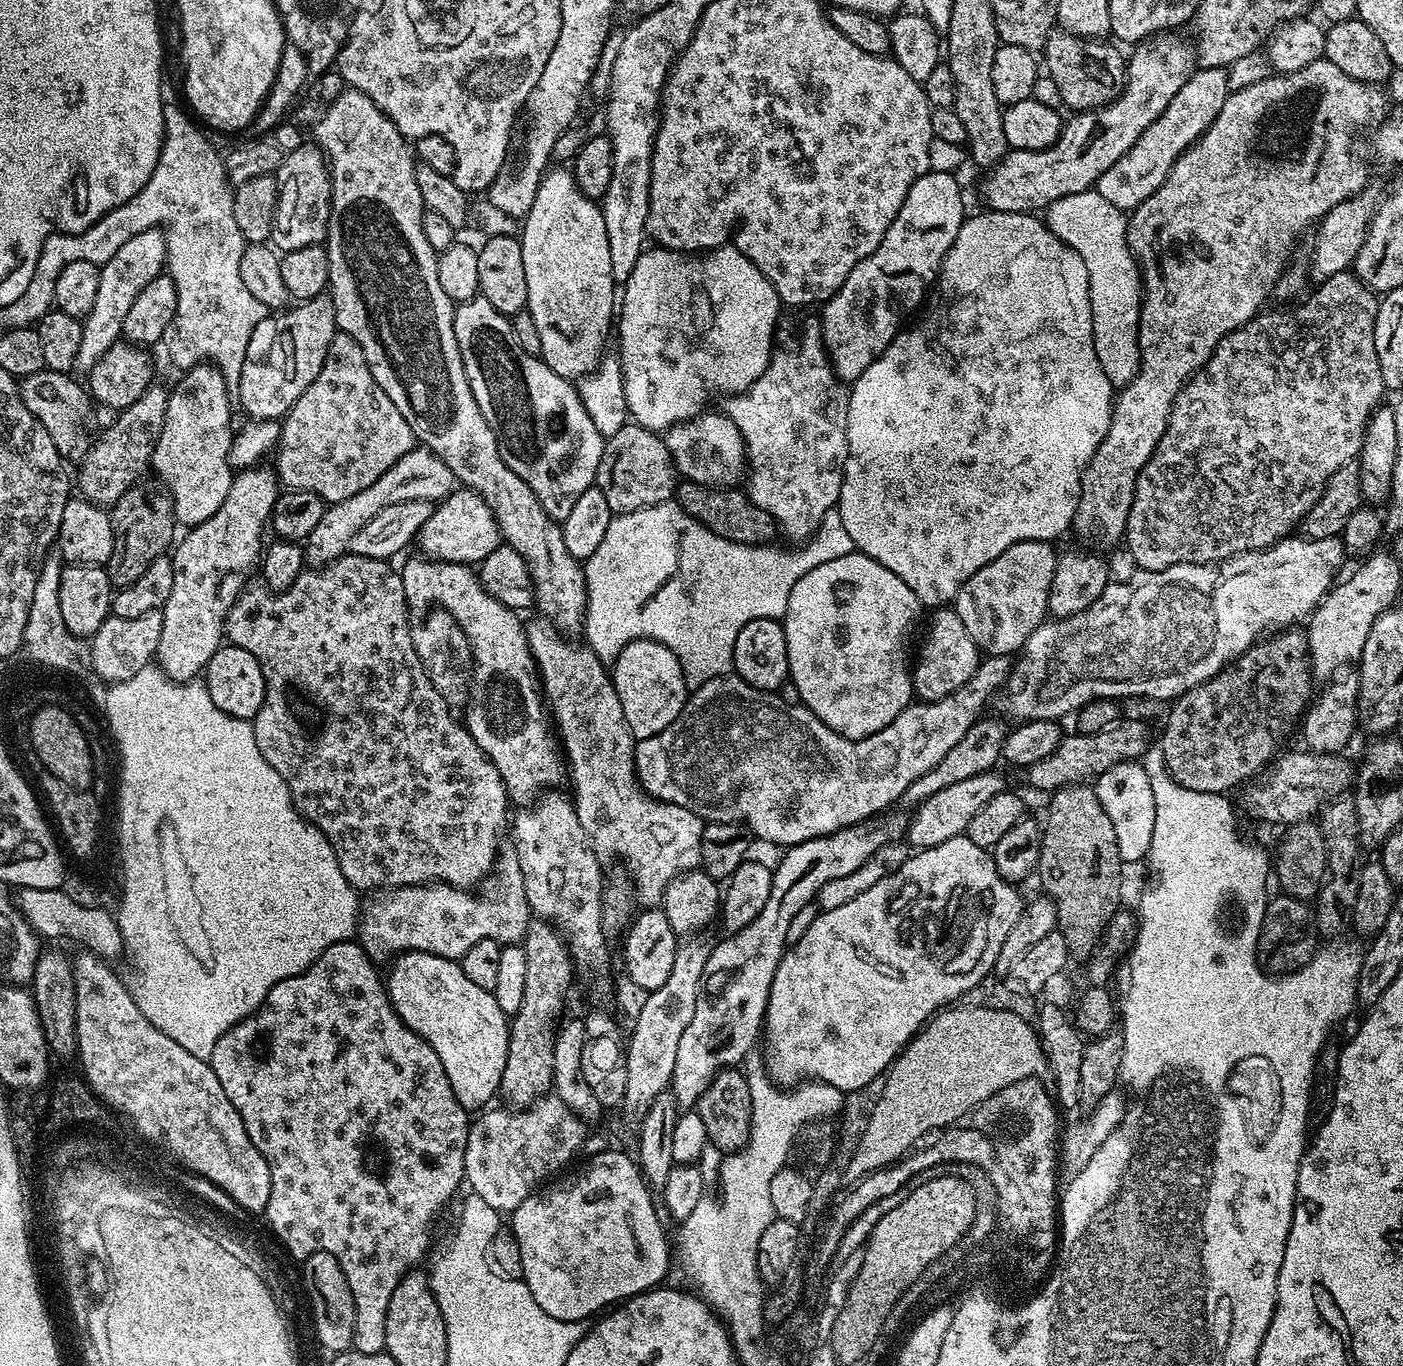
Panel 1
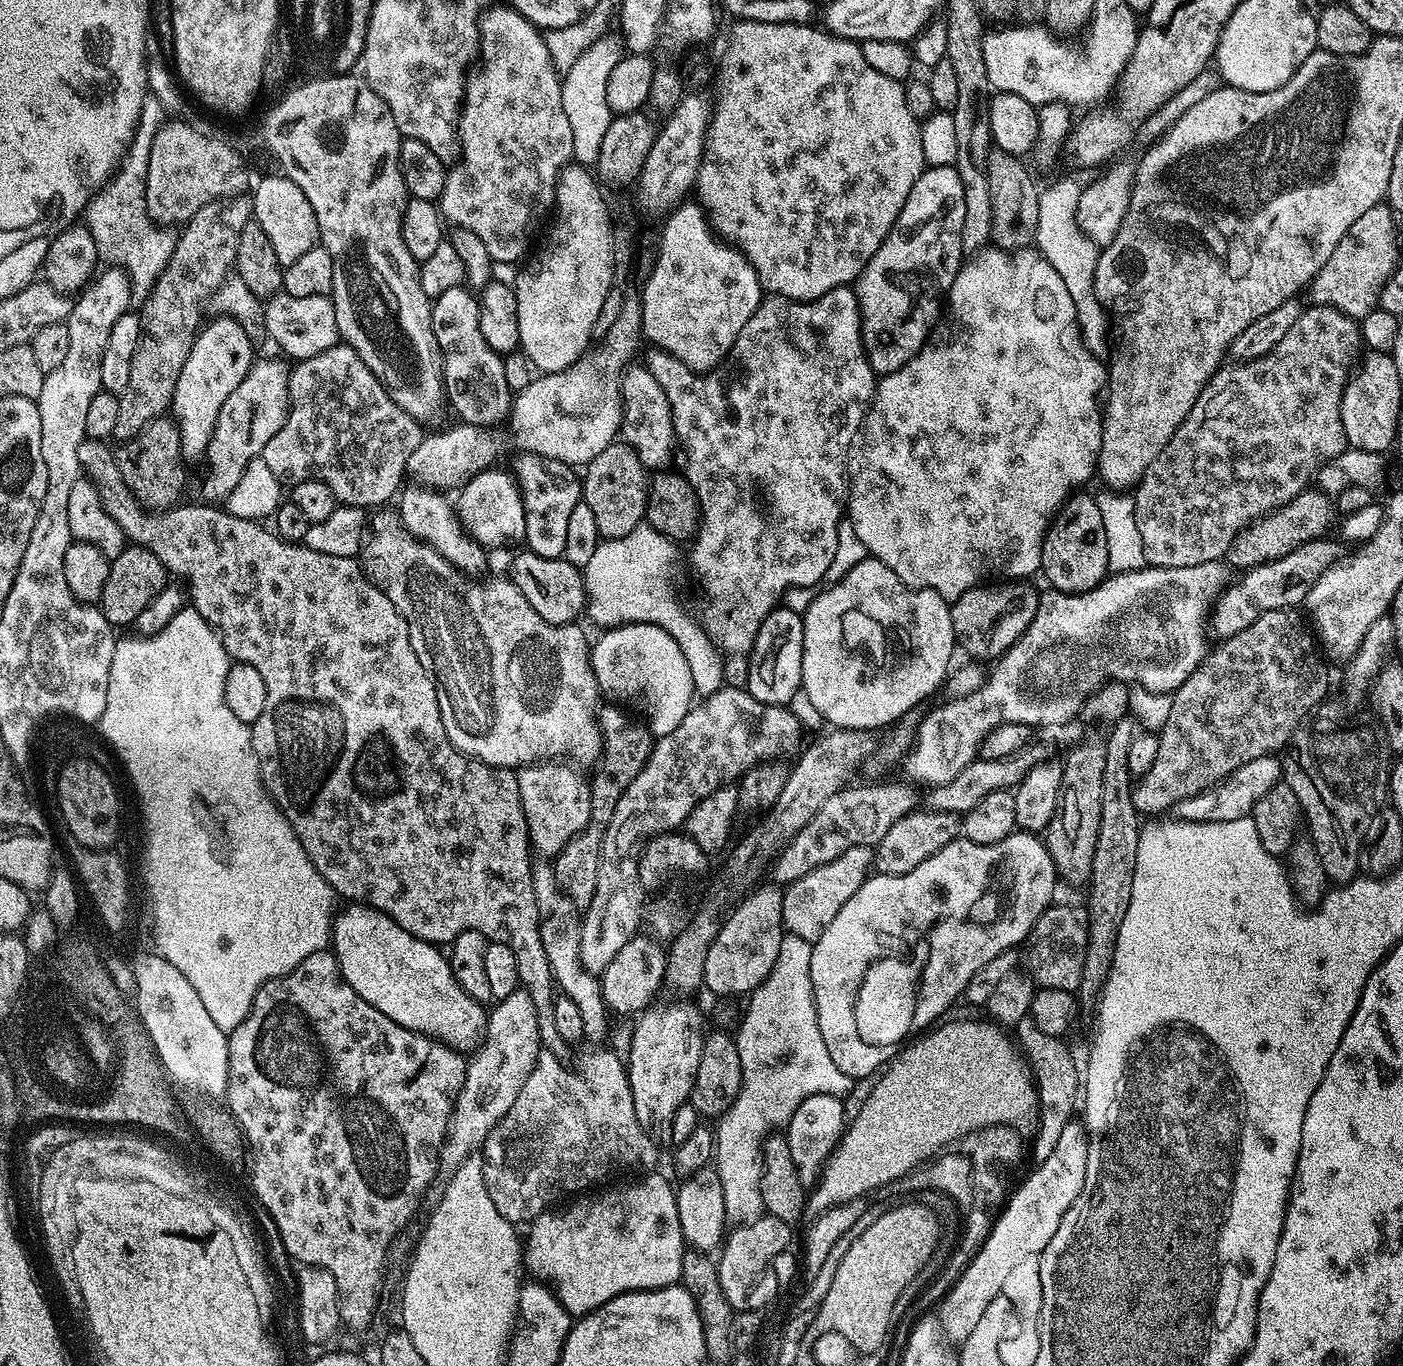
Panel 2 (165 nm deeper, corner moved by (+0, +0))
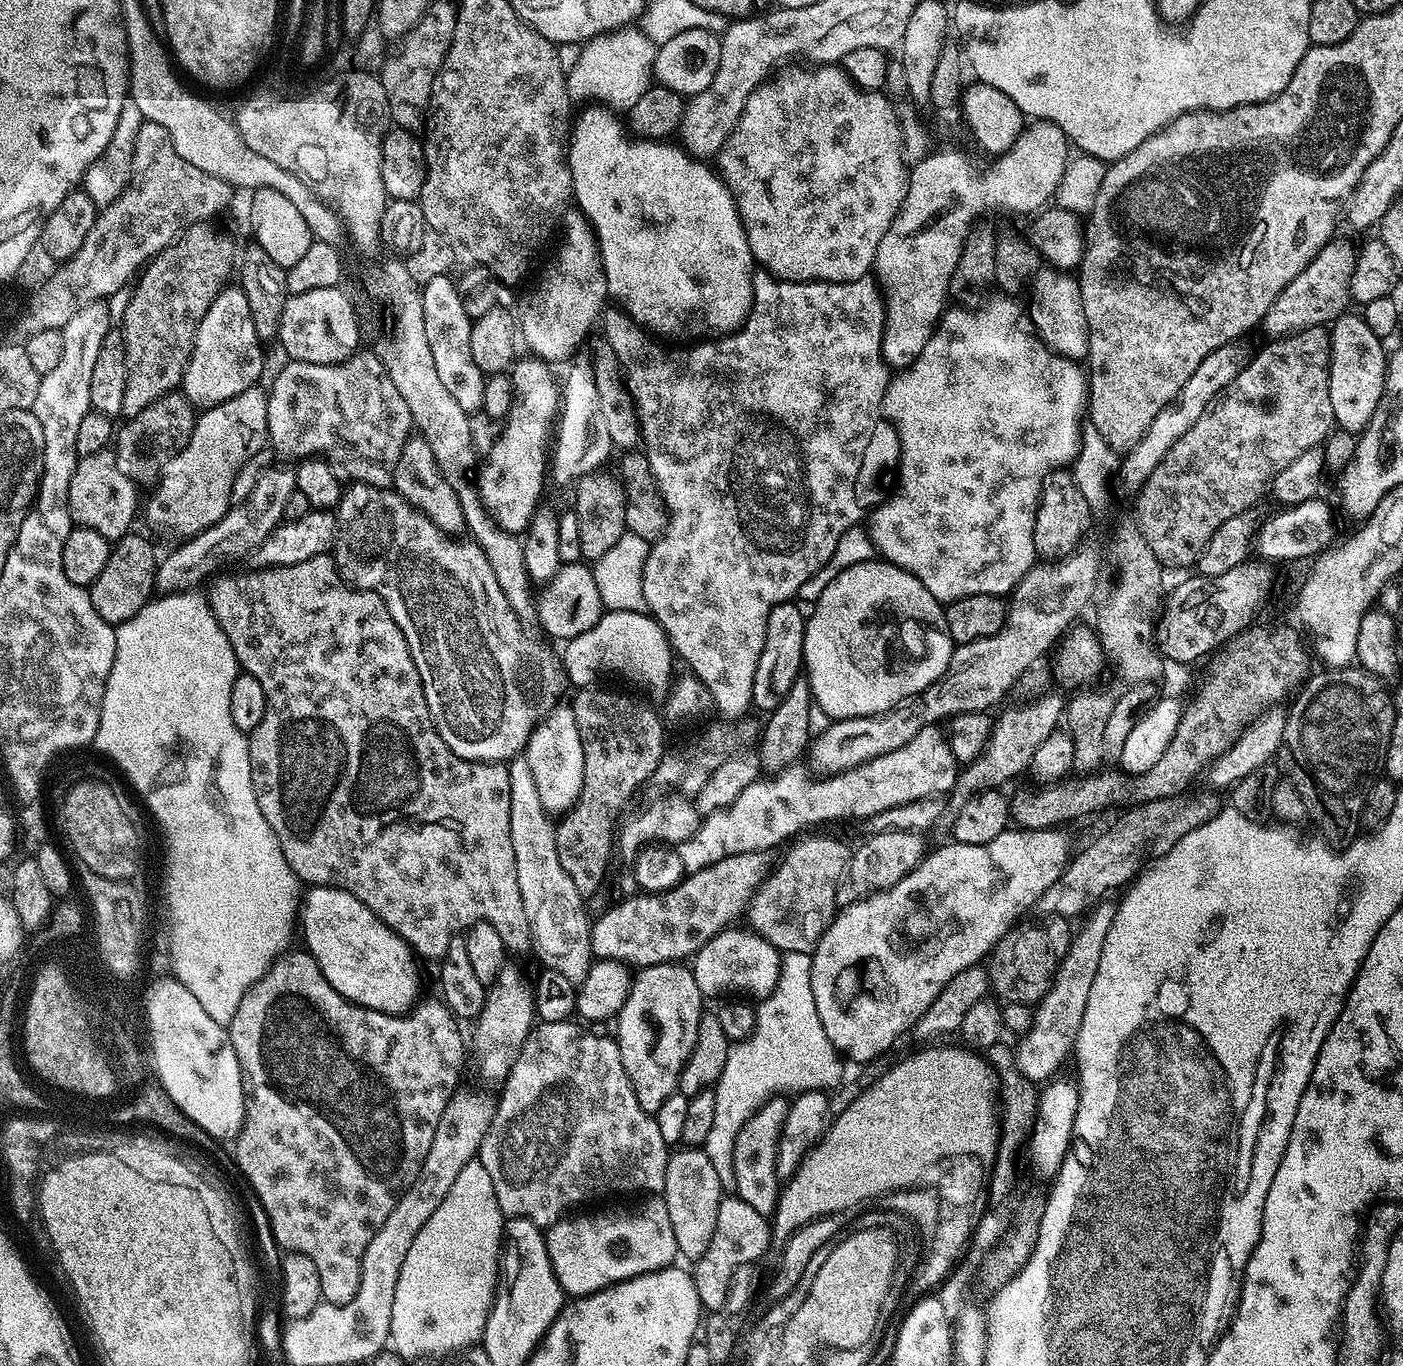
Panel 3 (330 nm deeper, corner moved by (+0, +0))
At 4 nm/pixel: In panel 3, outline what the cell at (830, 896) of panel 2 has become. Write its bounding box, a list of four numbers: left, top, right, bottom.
[746,834,850,954]

